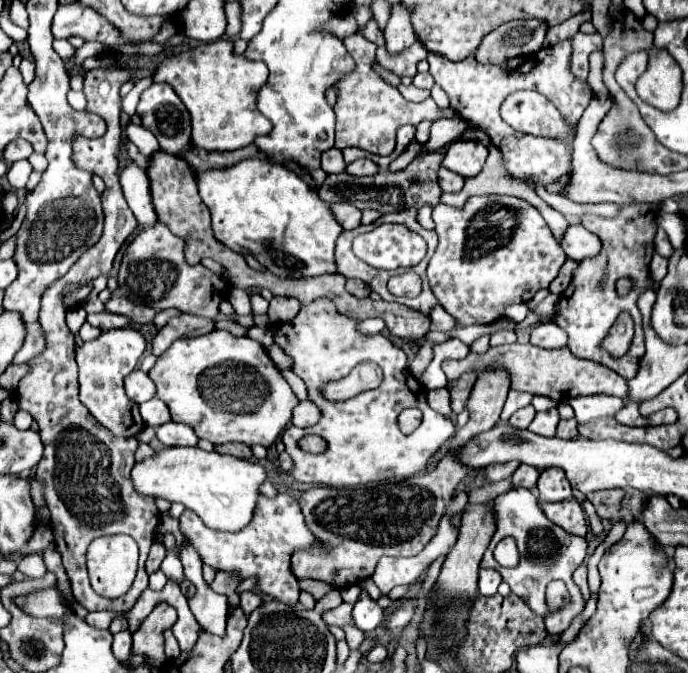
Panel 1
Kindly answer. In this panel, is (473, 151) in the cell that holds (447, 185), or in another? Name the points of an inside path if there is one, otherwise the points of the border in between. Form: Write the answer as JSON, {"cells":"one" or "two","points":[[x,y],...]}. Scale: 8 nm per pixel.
{"cells":"two","points":[[443,167],[465,178]]}

